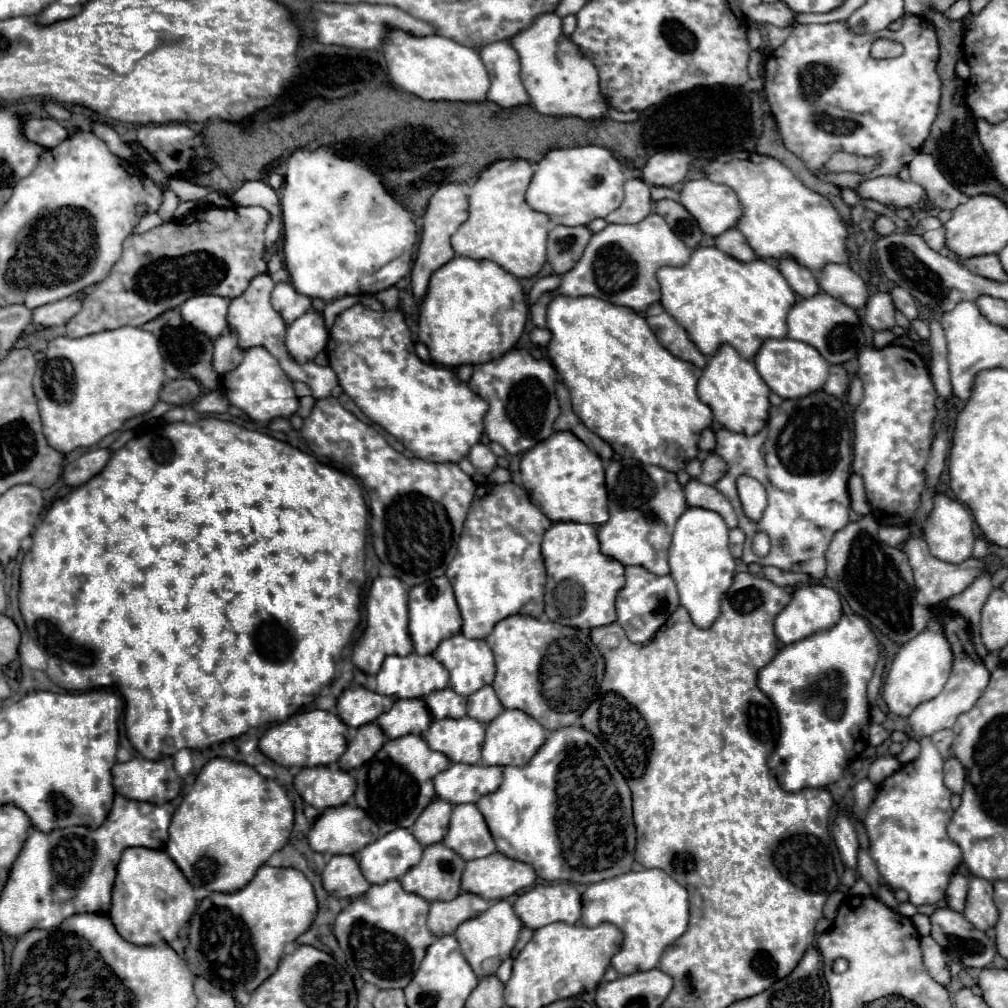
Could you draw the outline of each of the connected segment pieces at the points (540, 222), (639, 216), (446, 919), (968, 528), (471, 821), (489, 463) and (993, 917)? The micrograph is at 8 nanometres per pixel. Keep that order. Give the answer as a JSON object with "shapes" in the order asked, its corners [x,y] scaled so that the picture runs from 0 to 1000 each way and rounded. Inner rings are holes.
{"shapes":[[[[494,159],[476,171],[464,190],[464,218],[448,234],[448,246],[454,254],[488,258],[512,276],[536,270],[542,260],[542,234],[548,220],[542,212],[526,208],[520,198],[528,173],[530,163],[522,159]]],[[[635,177],[623,179],[619,185],[619,200],[615,202],[615,206],[605,210],[601,218],[609,222],[631,222],[645,212],[647,202],[645,185]]],[[[458,885],[446,895],[429,895],[425,905],[425,921],[431,929],[444,929],[450,927],[450,923],[468,909],[474,909],[484,901],[486,895],[472,887]]],[[[929,490],[927,504],[929,508],[925,514],[929,514],[929,520],[921,518],[917,524],[925,552],[942,560],[952,560],[960,556],[964,552],[966,540],[966,518],[958,502],[937,490]]],[[[472,798],[450,800],[446,812],[446,823],[440,831],[440,837],[444,837],[444,841],[456,847],[462,855],[492,845],[490,833]]],[[[472,440],[472,442],[466,446],[464,456],[466,456],[468,462],[470,462],[476,470],[480,470],[480,472],[484,472],[484,470],[492,464],[492,452],[490,452],[488,446],[486,446],[484,442],[480,442],[480,440]]],[[[968,869],[962,871],[962,883],[960,883],[956,911],[972,923],[980,923],[988,917],[990,903],[986,899],[984,875],[980,875],[976,871],[968,871]]]]}

